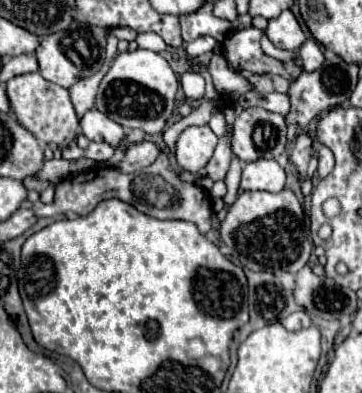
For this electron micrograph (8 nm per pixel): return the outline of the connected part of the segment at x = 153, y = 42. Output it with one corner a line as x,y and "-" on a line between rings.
154,32
138,34
136,42
138,42
138,46
140,46
140,48
152,50
152,52
164,52
164,50
166,50
166,42
164,42
158,34
154,34

